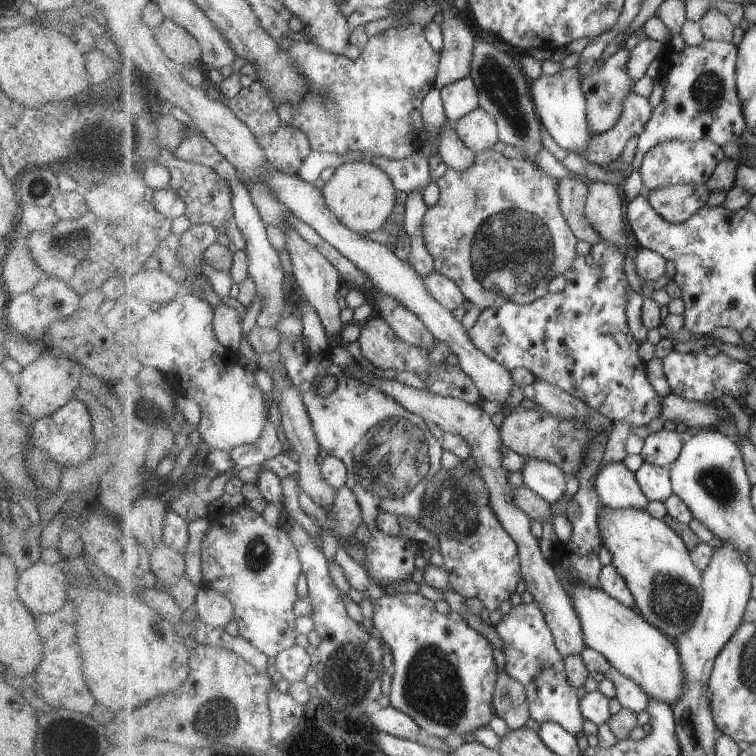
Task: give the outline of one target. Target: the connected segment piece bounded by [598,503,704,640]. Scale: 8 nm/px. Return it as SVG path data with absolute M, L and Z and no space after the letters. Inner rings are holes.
M601 503L598 518L603 544L612 555L613 566L627 580L637 611L675 640L687 634L699 618L704 588L702 572L685 541L664 519L651 516L647 510L613 510Z

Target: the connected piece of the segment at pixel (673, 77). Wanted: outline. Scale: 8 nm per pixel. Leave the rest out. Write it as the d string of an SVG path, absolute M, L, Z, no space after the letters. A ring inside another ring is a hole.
M703 38L699 45L684 45L678 52L664 52L671 59L672 69L666 74L664 96L639 135L632 161L633 170L640 170L647 152L661 142L713 141L716 145L725 146L735 142L745 132L747 120L736 82L738 46Z

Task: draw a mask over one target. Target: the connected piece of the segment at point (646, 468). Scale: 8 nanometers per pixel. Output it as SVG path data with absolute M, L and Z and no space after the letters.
M644 461L636 475L643 494L650 501L664 503L674 493L670 467L660 467Z

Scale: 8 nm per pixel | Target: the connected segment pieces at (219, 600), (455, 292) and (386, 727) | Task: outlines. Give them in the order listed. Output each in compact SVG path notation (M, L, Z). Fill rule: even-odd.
M201 586L196 598L196 614L205 624L213 628L225 628L235 619L235 606L225 594L219 590Z
M436 268L426 276L421 276L421 280L425 280L425 284L431 292L431 298L437 300L443 308L453 312L463 306L466 298L465 294L461 292L461 287L445 274L441 274Z
M389 705L369 715L372 726L378 731L383 731L402 739L417 741L417 736L424 733L423 728L415 718L406 712Z

